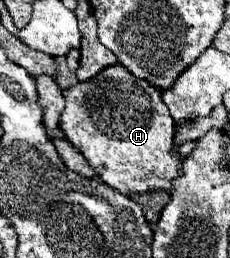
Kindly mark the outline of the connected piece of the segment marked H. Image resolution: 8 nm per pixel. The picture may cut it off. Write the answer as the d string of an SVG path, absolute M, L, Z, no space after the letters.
M112 65L90 81L78 83L76 87L64 91L64 99L66 109L60 117L60 129L68 141L80 149L80 153L88 159L106 185L114 187L122 195L172 191L174 179L182 175L182 159L174 151L174 119L170 117L170 111L156 87L136 79L134 75L128 75L128 71L124 71L120 65Z

